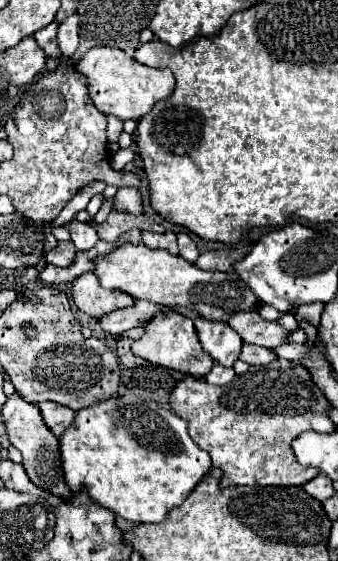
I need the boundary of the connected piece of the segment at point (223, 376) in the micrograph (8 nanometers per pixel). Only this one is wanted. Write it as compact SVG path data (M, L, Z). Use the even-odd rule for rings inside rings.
M214 363L214 367L210 369L208 375L204 375L204 381L210 385L226 385L234 379L234 369L222 369L222 365Z

